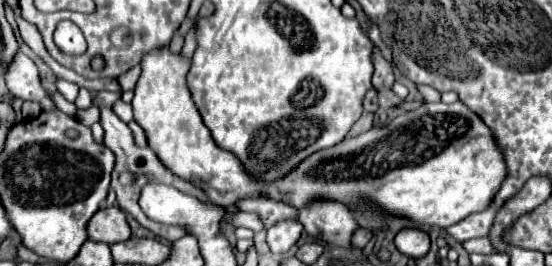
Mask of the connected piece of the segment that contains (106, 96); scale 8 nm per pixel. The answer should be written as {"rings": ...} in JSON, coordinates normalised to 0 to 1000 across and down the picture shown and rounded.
{"rings":[[[181,342],[178,365],[174,365],[174,395],[178,395],[178,410],[181,410],[181,462],[185,462],[188,492],[192,492],[192,508],[188,508],[188,545],[210,583],[210,620],[207,620],[207,643],[203,643],[203,711],[210,718],[210,756],[214,756],[214,771],[217,771],[228,801],[236,801],[257,853],[272,861],[272,868],[275,868],[279,883],[286,883],[286,891],[297,891],[297,906],[315,914],[315,906],[330,898],[333,883],[341,883],[337,861],[333,861],[333,853],[322,853],[322,846],[308,853],[308,846],[279,838],[275,823],[268,823],[268,816],[257,801],[254,771],[250,771],[250,741],[254,741],[257,703],[268,695],[268,688],[297,688],[297,695],[312,695],[312,703],[319,703],[319,711],[326,711],[326,718],[333,718],[333,726],[344,726],[344,733],[359,741],[366,763],[380,763],[380,748],[373,741],[373,726],[370,726],[362,703],[351,703],[344,680],[319,665],[319,658],[286,598],[286,583],[283,583],[272,553],[250,553],[250,545],[243,538],[243,515],[239,515],[236,477],[232,477],[225,455],[217,455],[217,447],[203,425],[203,410],[199,410],[199,402],[203,402],[203,380],[210,380],[210,372],[217,372],[217,350],[203,350],[203,342]]]}

